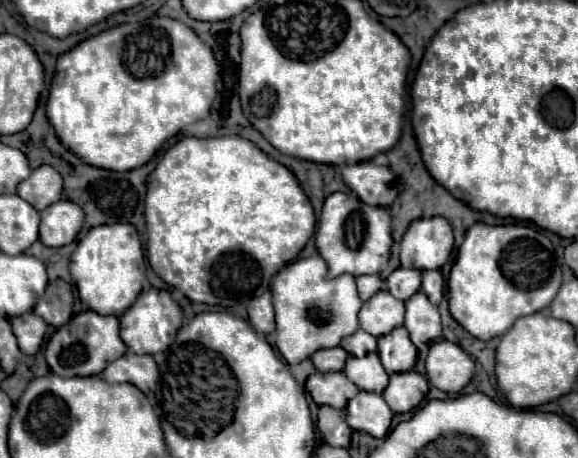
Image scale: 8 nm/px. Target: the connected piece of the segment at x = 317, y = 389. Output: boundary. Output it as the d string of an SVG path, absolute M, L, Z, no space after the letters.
M315 372L307 378L305 390L313 396L313 400L321 406L333 406L335 410L343 410L347 406L347 400L359 392L359 388L347 380L343 372Z

